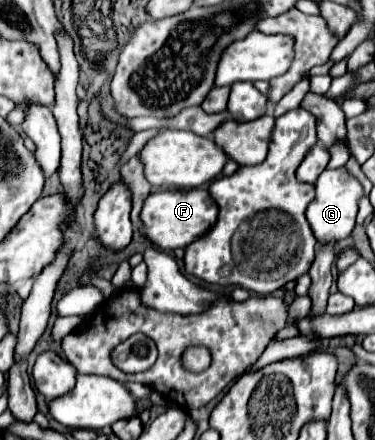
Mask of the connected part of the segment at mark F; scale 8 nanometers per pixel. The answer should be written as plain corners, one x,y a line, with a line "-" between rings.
205,187
199,189
177,189
177,191
155,191
151,193
141,207
141,221
145,237
157,249
177,249
187,247
191,241
205,235
211,225
217,221
217,205
213,203
209,191

